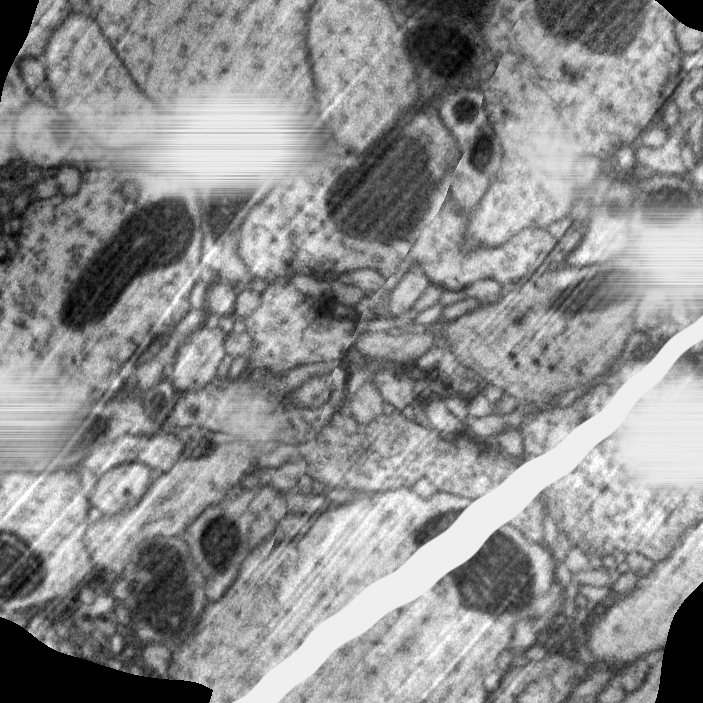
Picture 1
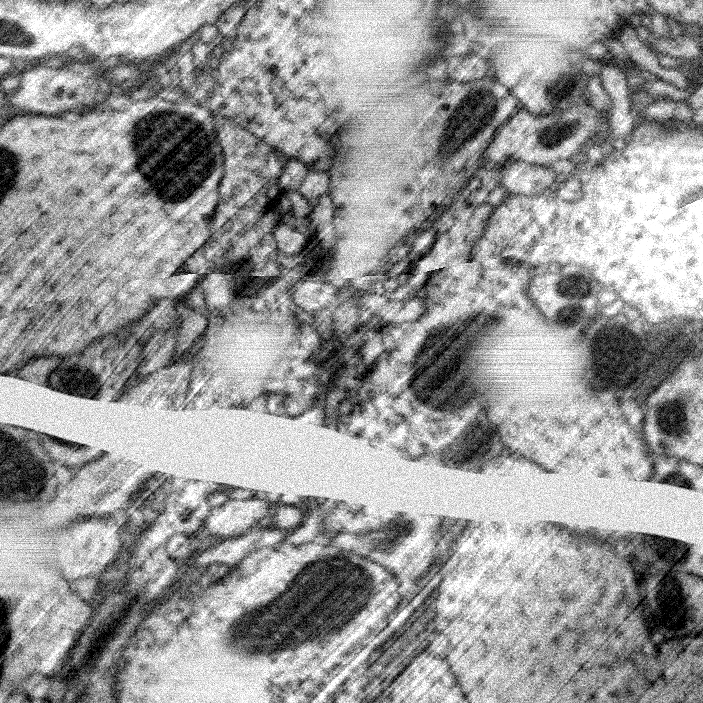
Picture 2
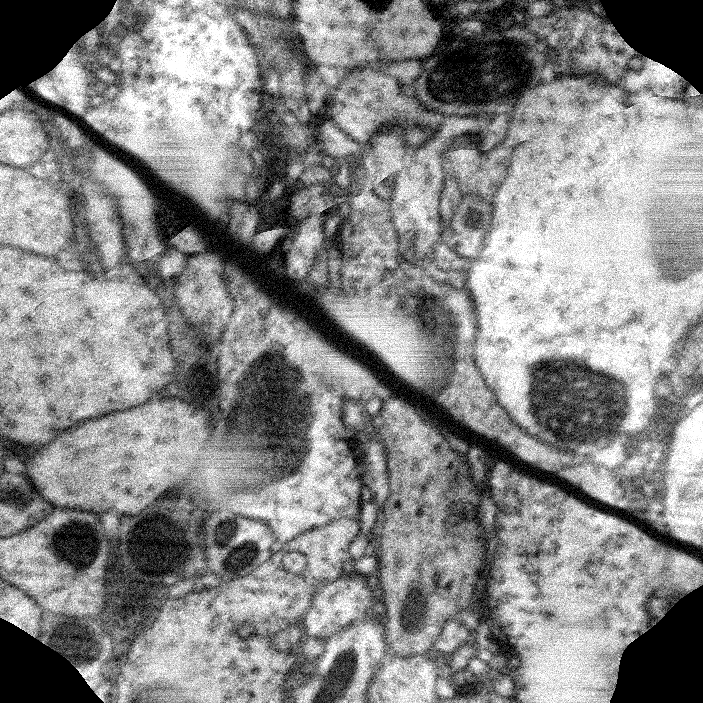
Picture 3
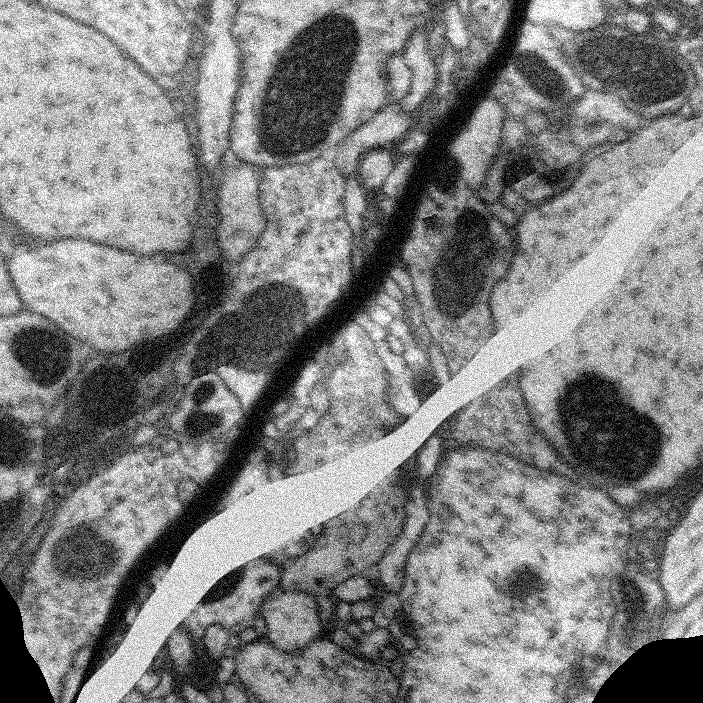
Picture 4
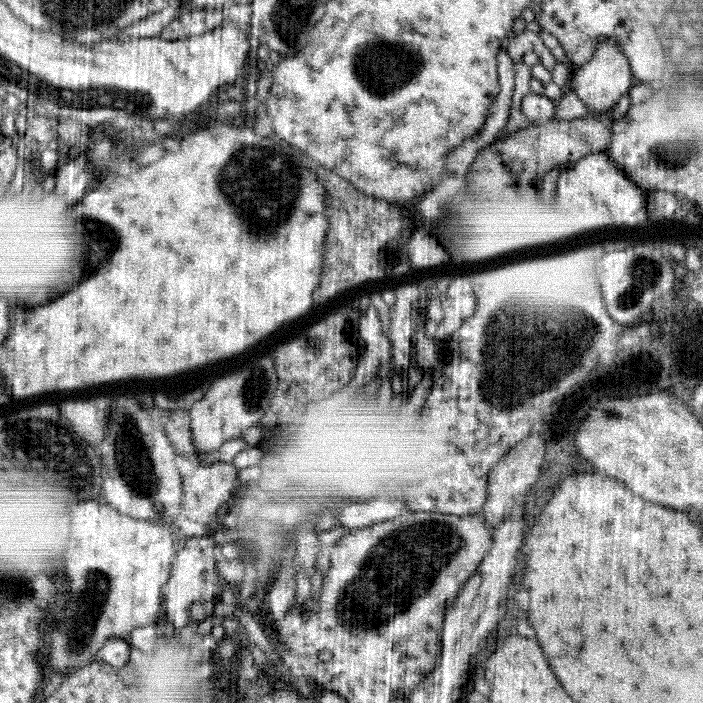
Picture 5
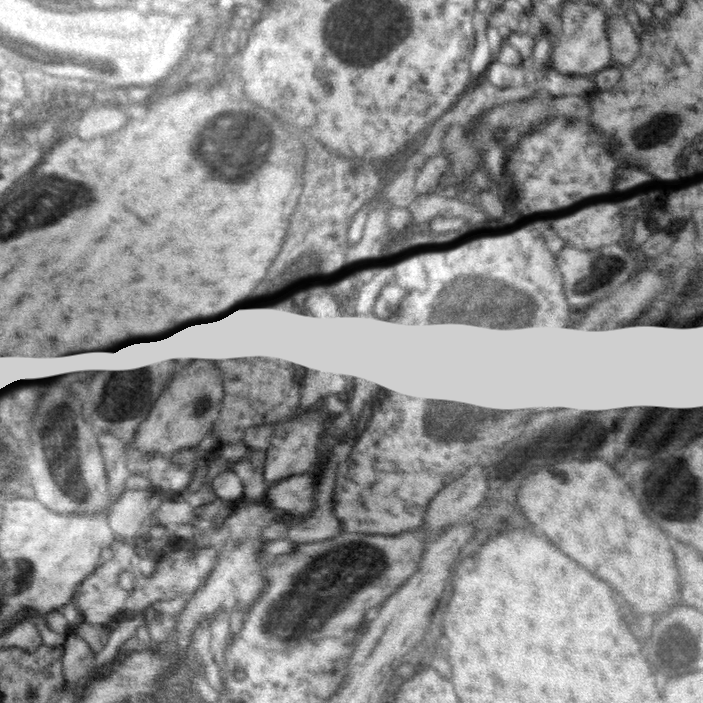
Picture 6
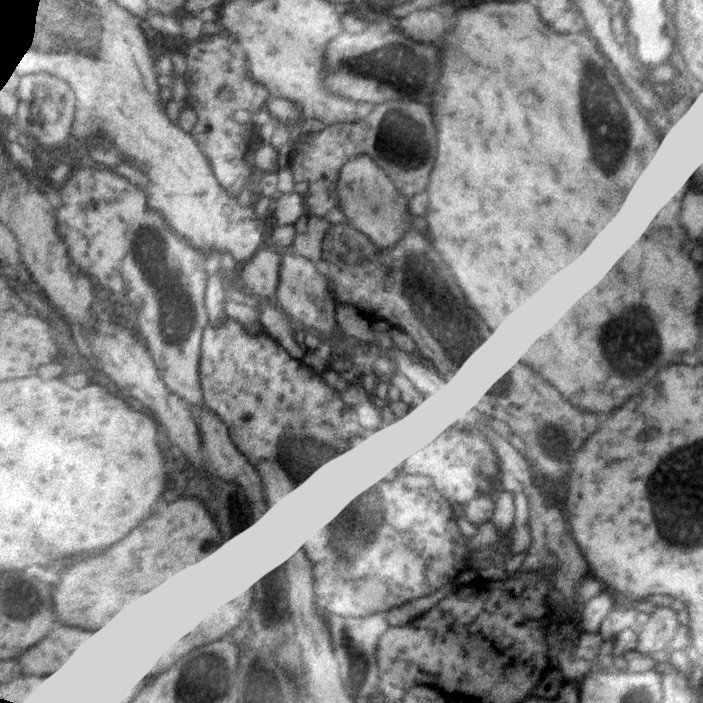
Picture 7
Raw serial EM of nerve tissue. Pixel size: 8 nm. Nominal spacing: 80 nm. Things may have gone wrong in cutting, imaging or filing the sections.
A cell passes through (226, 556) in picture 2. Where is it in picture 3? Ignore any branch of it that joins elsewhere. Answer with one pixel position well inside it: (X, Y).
(244, 220)

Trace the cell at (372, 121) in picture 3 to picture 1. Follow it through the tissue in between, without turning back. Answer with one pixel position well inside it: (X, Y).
(119, 488)

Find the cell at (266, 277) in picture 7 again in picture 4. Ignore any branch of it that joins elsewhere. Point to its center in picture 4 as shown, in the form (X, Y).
(375, 165)

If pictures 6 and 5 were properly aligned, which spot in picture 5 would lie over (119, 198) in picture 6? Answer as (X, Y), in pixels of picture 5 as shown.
(164, 240)

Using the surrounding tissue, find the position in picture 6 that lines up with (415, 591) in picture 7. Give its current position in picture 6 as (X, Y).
(532, 231)

